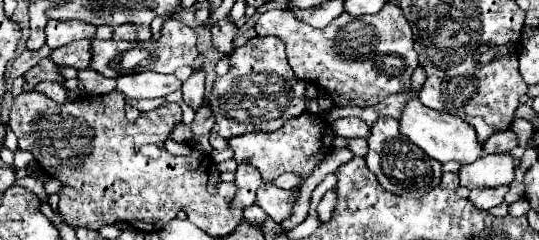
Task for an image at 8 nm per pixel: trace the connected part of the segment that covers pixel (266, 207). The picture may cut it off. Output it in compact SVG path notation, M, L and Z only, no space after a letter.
M300 185L291 190L284 190L276 186L270 188L258 188L256 192L257 205L275 221L281 223L291 215L291 209L299 195Z

